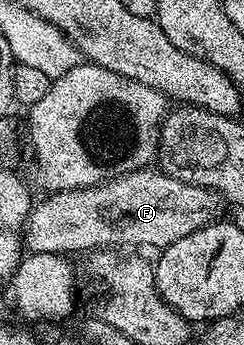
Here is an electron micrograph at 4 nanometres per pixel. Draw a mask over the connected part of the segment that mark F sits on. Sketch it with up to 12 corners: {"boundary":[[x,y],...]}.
{"boundary":[[153,168],[61,190],[29,254],[164,248],[218,221],[215,191]]}

